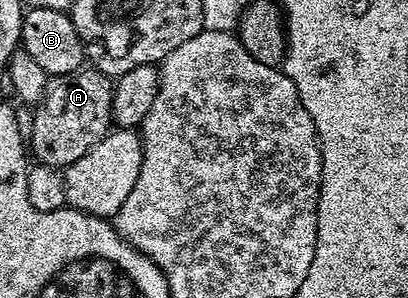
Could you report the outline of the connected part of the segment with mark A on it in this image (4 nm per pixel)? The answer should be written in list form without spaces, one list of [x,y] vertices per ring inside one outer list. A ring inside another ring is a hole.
[[[92,66],[49,78],[40,103],[32,109],[33,129],[27,132],[27,144],[32,155],[33,152],[37,155],[36,163],[64,170],[71,162],[83,158],[83,154],[87,154],[95,142],[108,136],[113,124],[113,86],[114,81],[110,77]]]

